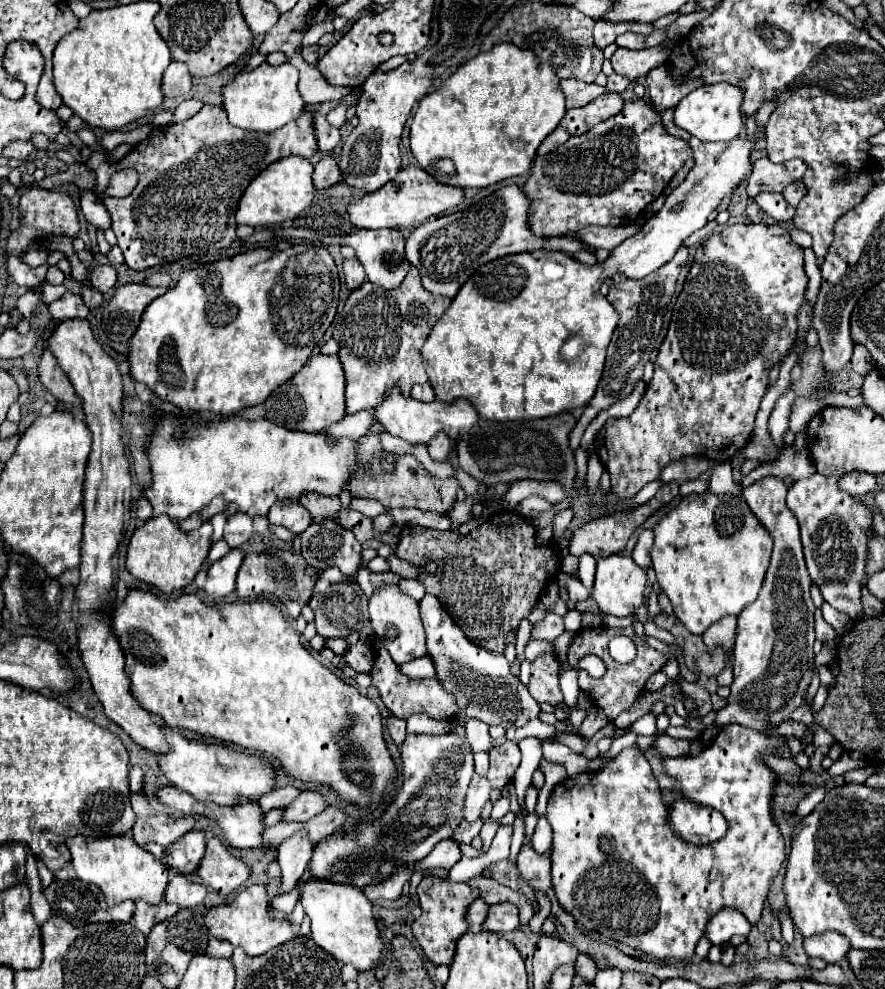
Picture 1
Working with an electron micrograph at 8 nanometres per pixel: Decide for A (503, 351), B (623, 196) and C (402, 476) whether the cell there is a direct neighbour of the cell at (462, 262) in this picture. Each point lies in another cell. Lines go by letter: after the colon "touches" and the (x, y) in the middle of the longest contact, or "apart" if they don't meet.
A: touches (493, 260)
B: touches (529, 214)
C: apart

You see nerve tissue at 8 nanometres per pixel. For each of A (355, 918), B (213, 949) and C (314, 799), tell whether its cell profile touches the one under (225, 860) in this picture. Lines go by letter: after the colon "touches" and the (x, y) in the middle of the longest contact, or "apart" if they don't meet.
A: apart
B: apart
C: apart

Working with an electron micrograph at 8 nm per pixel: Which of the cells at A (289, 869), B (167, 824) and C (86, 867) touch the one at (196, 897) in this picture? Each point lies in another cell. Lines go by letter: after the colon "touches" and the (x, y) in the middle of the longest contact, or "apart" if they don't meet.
A: apart
B: apart
C: touches (166, 884)

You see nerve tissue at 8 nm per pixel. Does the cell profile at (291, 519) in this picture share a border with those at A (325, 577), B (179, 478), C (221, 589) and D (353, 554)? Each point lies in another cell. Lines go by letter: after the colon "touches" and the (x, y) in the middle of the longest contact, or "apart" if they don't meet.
A: apart
B: touches (279, 500)
C: apart
D: touches (307, 527)

